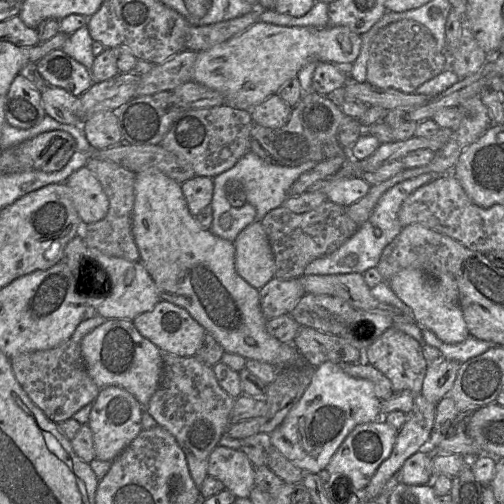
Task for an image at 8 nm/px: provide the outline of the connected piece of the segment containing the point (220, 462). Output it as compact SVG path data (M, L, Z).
M218 445L208 458L208 475L221 481L225 489L237 498L249 498L250 492L255 486L254 469L255 467L248 456L240 449L232 449Z

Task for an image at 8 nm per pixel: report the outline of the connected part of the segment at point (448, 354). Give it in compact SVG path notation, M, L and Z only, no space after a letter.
M423 329L422 333L427 345L440 350L445 359L459 363L464 363L471 358L479 356L495 345L492 342L480 340L471 335L460 343L448 344L441 341L432 331Z

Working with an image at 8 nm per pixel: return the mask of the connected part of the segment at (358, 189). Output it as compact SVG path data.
M344 177L325 184L323 192L328 201L347 207L366 196L370 188L361 177Z

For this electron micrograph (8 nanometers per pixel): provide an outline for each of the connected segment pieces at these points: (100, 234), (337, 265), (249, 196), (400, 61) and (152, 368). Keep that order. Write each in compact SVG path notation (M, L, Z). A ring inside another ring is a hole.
M89 157L86 166L99 180L109 200L107 215L98 222L85 225L80 233L87 247L97 249L108 256L139 262L140 252L132 233L136 173L116 163L95 157Z
M424 173L417 177L403 180L389 188L379 199L368 221L359 227L357 232L334 252L312 261L304 275L332 275L360 273L379 264L383 250L404 228L398 220L398 211L404 200L418 188L436 180L442 174Z
M252 152L245 154L228 172L214 177L214 199L215 206L212 206L214 224L219 223L219 218L224 205L227 205L225 184L228 180L239 181L246 191L246 201L256 210L255 221L261 221L271 210L281 207L289 197L289 190L292 184L304 173L312 170L317 162L308 161L296 167L281 166L272 161L266 161Z
M404 19L389 24L374 36L369 50L366 82L380 88L414 93L420 85L448 66L449 57L437 48L429 29L417 21Z
M108 319L81 340L80 349L87 371L100 389L111 385L119 386L131 393L146 409L162 378L163 352L138 332L133 321Z

